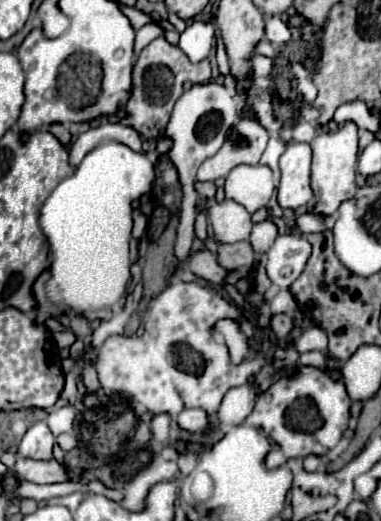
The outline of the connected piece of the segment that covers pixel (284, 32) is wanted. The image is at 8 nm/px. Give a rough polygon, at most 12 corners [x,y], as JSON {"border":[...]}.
{"border":[[266,16],[266,38],[290,44],[292,30],[280,16]]}

